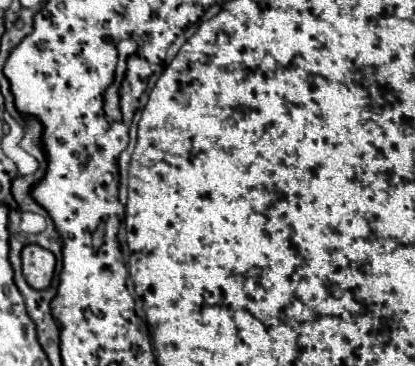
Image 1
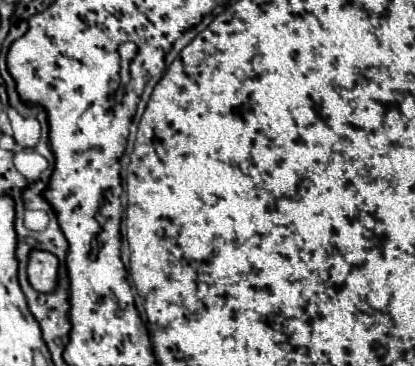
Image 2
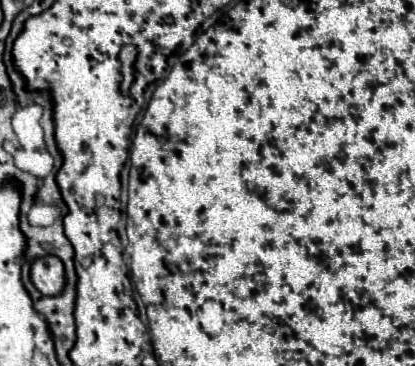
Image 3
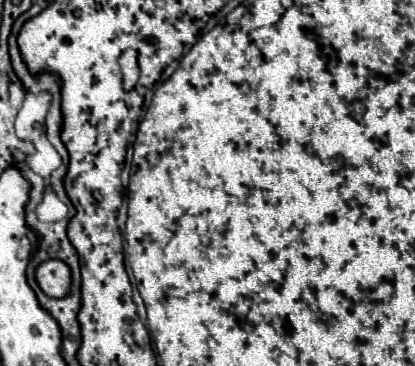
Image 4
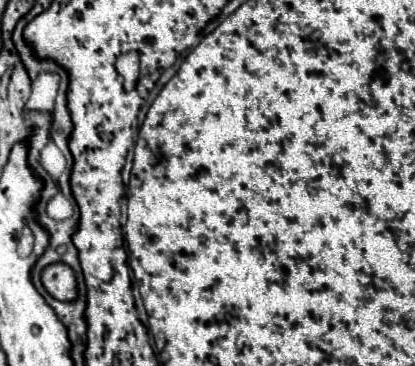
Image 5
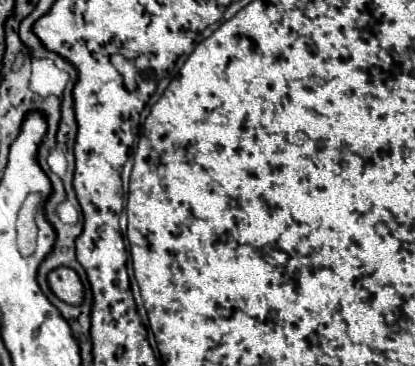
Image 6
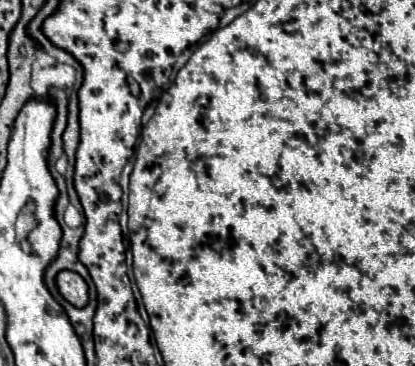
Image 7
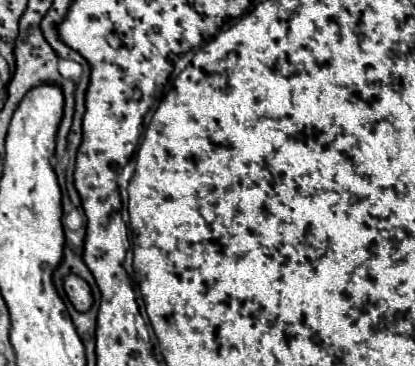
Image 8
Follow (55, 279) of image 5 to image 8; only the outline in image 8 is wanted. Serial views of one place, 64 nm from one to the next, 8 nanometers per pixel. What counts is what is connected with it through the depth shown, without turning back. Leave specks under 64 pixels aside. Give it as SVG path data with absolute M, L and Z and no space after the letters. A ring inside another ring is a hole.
M66 276L64 280L64 290L72 302L72 306L78 310L78 312L88 312L92 308L92 292L90 292L90 286L86 280L82 280L80 276Z

